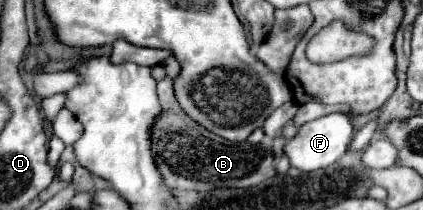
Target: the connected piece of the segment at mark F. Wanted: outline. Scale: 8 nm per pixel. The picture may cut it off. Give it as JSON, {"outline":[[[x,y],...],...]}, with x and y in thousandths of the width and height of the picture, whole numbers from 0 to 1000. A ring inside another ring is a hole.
{"outline":[[[792,533],[792,543],[773,543],[773,552],[759,552],[740,581],[716,590],[707,610],[702,648],[674,676],[669,724],[683,752],[693,800],[702,800],[712,819],[740,819],[740,810],[768,800],[768,790],[787,781],[797,752],[806,752],[820,724],[830,648],[835,648],[835,600],[830,600],[825,552]]]}

